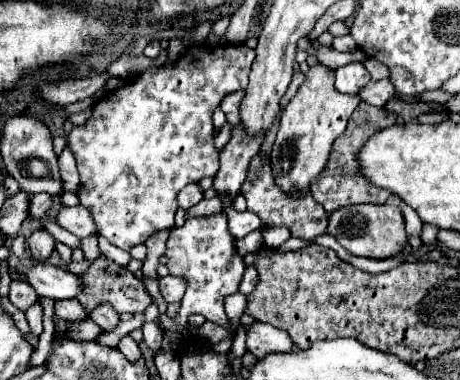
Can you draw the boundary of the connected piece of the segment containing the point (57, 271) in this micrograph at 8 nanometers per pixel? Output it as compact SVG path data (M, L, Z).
M36 263L28 271L24 271L24 277L34 287L38 297L50 297L54 301L72 299L82 291L78 275L72 275L66 269L48 263Z

